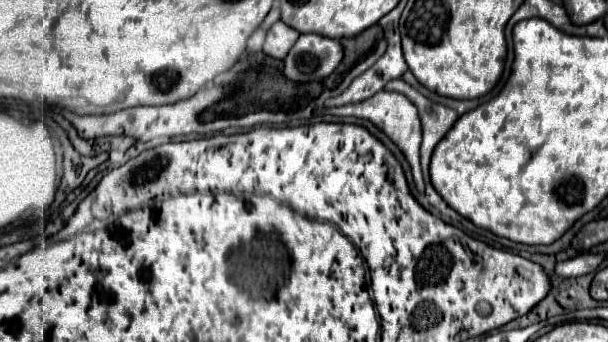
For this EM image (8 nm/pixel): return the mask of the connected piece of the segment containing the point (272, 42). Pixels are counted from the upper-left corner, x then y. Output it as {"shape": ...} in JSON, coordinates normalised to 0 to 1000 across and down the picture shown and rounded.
{"shape":[[[456,64],[456,70],[449,70],[449,82],[439,94],[439,117],[436,117],[436,129],[433,129],[433,152],[442,158],[442,164],[449,164],[449,170],[465,175],[465,170],[475,158],[479,129],[485,129],[492,105],[495,105],[495,99],[492,99],[488,88],[479,88],[472,70]]]}

